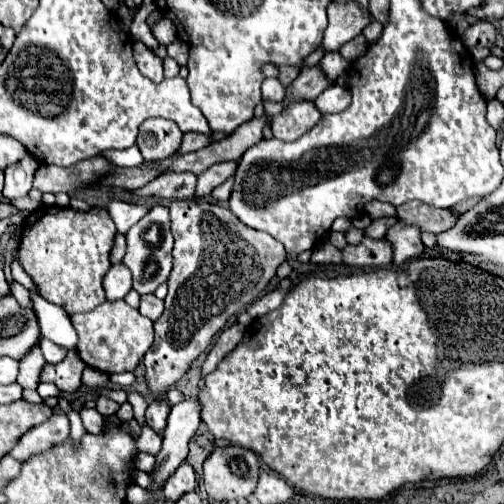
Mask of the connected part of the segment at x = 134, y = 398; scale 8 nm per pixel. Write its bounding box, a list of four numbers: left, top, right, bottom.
[127,393,148,425]

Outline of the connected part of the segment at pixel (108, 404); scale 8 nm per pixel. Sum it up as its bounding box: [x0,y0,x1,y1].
[96,398,120,418]

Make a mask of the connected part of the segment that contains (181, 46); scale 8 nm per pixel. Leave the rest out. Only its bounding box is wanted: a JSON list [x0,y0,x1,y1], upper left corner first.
[166,40,188,67]

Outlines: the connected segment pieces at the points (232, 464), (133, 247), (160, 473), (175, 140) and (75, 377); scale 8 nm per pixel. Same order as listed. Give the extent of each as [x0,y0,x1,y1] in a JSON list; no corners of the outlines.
[[204,446,258,500],[124,204,172,294],[152,398,200,488],[138,118,182,162],[40,350,86,392]]

